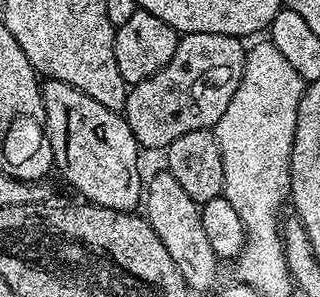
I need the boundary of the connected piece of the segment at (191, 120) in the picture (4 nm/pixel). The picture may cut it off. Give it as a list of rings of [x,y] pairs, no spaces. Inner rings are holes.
[[[187,33],[178,40],[171,63],[143,79],[125,94],[123,116],[142,150],[165,151],[173,140],[191,131],[210,129],[223,119],[231,95],[245,70],[247,45],[240,37]]]

